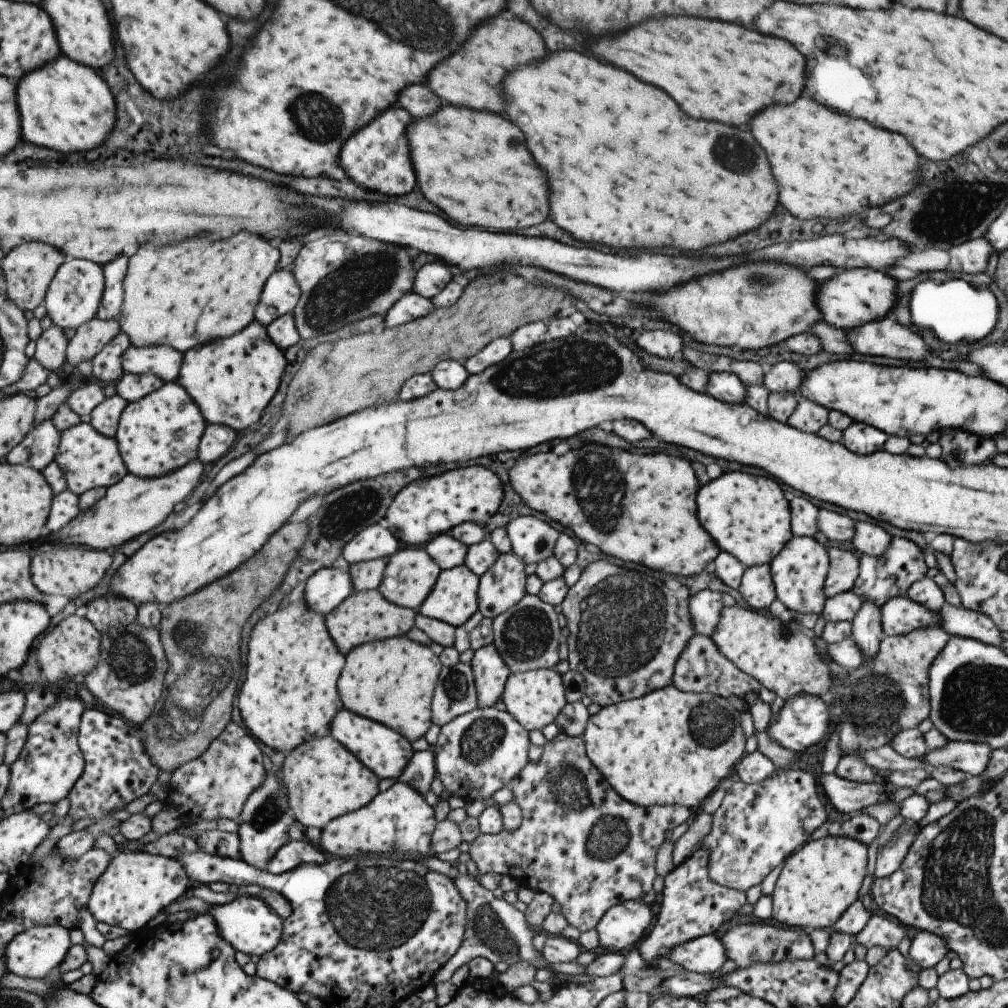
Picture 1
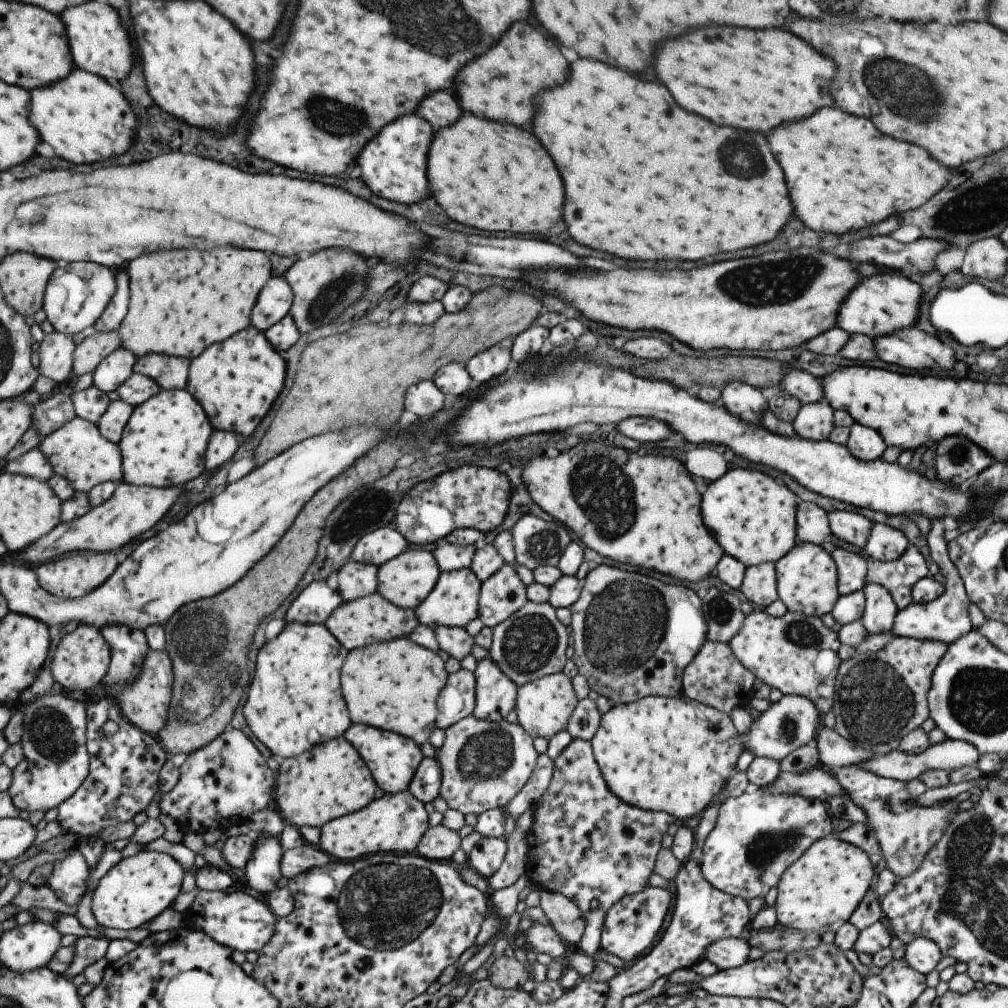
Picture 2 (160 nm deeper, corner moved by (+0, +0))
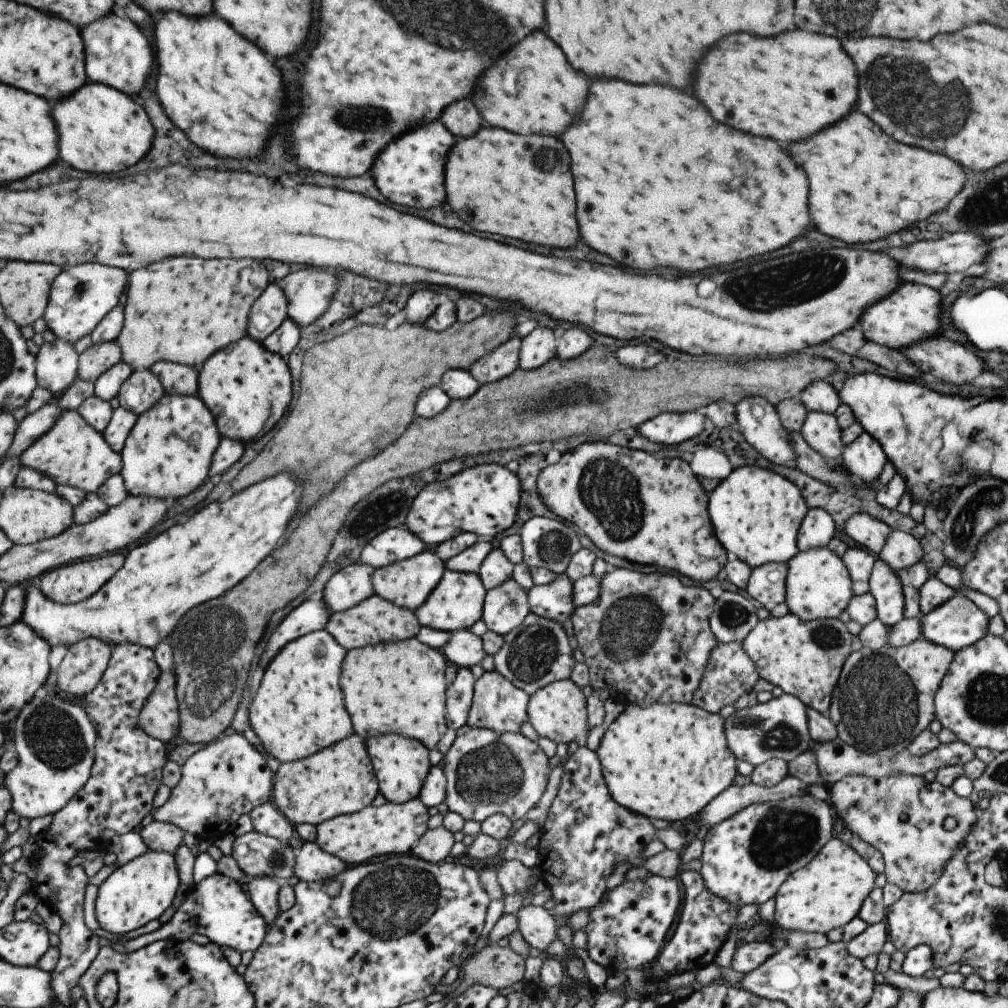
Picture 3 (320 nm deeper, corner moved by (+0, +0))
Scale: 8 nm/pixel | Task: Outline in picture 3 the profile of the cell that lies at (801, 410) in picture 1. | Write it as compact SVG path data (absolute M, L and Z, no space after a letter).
M808 411L800 435L803 440L829 462L838 462L844 449L834 415Z

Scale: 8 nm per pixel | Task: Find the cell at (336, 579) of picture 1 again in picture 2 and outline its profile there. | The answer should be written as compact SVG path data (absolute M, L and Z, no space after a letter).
M325 581L311 582L291 602L283 620L285 623L323 625L341 603L338 592L331 590Z

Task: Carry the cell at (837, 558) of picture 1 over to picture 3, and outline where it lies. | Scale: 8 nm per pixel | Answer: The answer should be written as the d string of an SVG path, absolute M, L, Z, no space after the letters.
M848 548L840 559L845 565L852 582L852 594L860 595L869 591L868 578L875 556L861 548Z

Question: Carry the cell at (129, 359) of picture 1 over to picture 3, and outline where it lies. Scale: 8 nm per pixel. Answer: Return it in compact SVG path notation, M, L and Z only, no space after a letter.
M157 362L149 370L159 380L166 395L196 396L198 368L195 370L171 362Z

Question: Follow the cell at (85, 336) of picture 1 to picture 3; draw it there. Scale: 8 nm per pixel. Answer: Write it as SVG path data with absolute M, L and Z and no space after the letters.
M115 341L91 344L81 352L79 376L82 381L93 383L97 376L101 376L105 370L109 370L113 364L120 361L122 358Z

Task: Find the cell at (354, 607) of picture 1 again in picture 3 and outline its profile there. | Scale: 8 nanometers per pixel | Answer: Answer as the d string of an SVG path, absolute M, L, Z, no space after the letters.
M372 595L356 606L329 615L324 629L346 651L385 642L408 640L420 630L413 611L397 607L379 596Z

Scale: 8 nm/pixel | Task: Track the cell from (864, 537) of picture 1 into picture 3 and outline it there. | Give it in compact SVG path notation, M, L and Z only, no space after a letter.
M892 530L875 557L885 561L894 571L899 571L922 562L922 556L922 546L911 534Z

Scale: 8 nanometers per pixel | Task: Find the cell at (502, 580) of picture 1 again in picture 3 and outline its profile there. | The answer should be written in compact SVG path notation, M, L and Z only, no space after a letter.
M512 579L489 589L484 594L482 617L487 629L503 636L512 628L519 627L528 615L526 590Z

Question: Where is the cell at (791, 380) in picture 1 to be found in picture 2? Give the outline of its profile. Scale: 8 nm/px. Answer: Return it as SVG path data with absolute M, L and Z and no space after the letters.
M787 368L778 388L786 390L801 405L816 403L824 398L821 380L797 369Z

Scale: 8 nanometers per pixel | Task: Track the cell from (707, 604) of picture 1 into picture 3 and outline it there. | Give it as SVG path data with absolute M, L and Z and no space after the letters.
M723 591L712 604L708 618L710 631L718 643L740 643L758 621L755 611L749 598Z

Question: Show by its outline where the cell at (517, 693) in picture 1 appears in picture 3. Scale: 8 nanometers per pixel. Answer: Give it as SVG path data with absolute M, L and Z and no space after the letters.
M571 679L553 681L536 690L530 697L526 708L526 721L531 724L539 737L547 737L555 743L576 742L577 746L586 745L590 730L586 721L586 698Z

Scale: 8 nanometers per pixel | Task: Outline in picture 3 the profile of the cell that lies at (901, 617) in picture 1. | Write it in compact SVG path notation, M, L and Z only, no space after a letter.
M961 594L953 595L948 601L940 604L927 614L917 616L922 626L921 638L933 644L943 646L953 653L961 651L971 644L976 644L987 633L990 618L967 597Z

